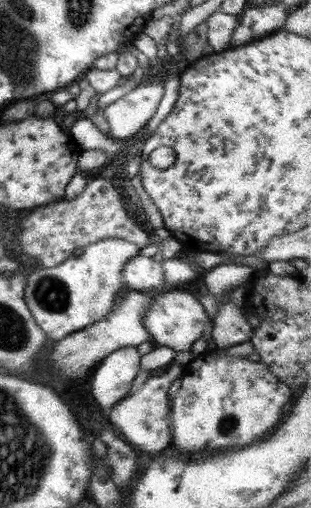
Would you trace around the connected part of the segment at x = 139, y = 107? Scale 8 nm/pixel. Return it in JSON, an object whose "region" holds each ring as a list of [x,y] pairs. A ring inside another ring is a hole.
{"region":[[[138,84],[130,92],[100,110],[114,139],[129,139],[142,130],[156,113],[162,99],[164,85]]]}

